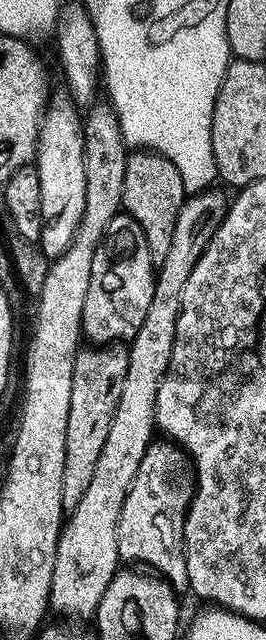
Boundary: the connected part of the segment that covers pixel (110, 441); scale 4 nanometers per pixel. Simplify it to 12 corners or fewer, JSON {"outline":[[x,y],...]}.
{"outline":[[184,200],[93,479],[70,506],[49,605],[90,618],[120,568],[117,523],[153,440],[179,296],[227,214]]}

